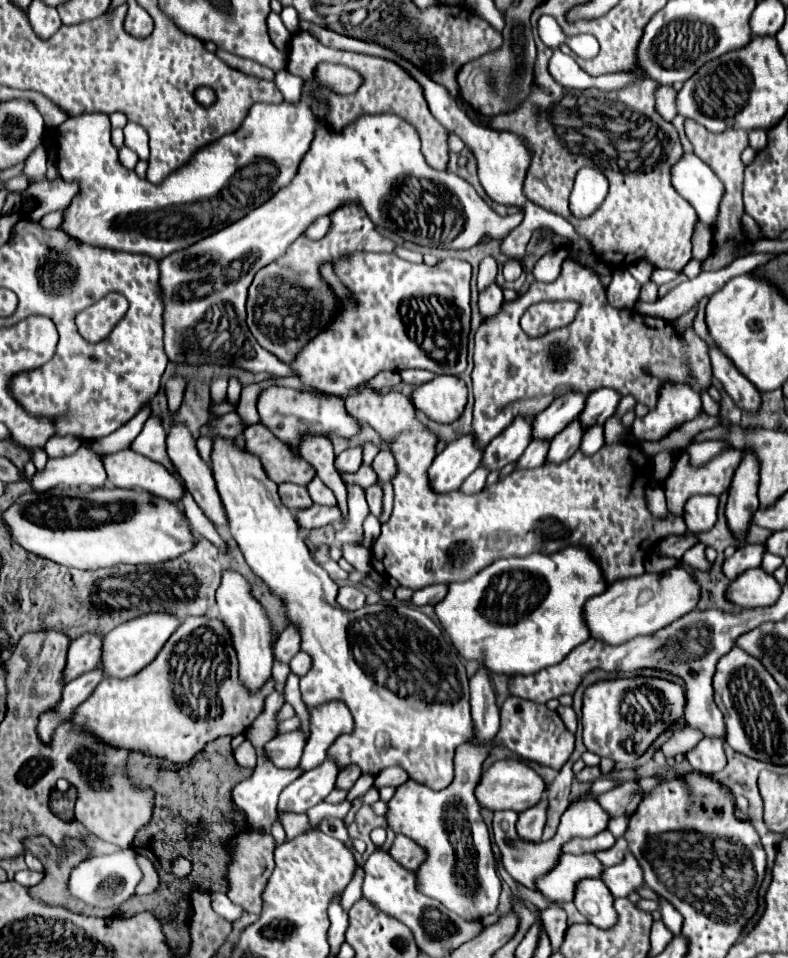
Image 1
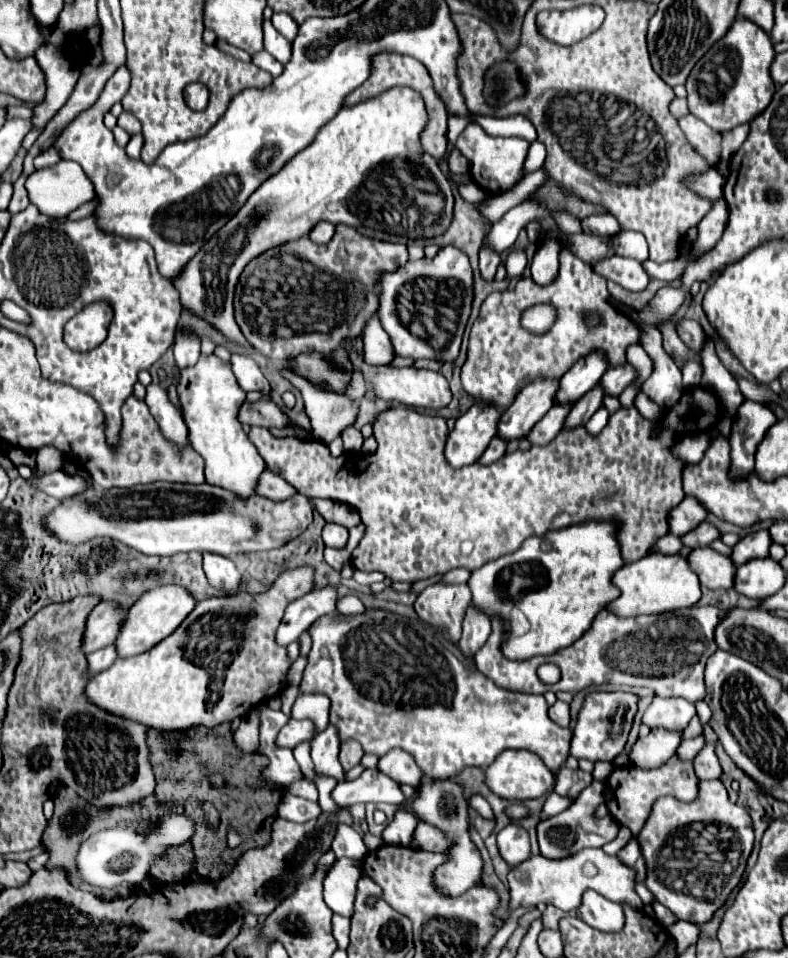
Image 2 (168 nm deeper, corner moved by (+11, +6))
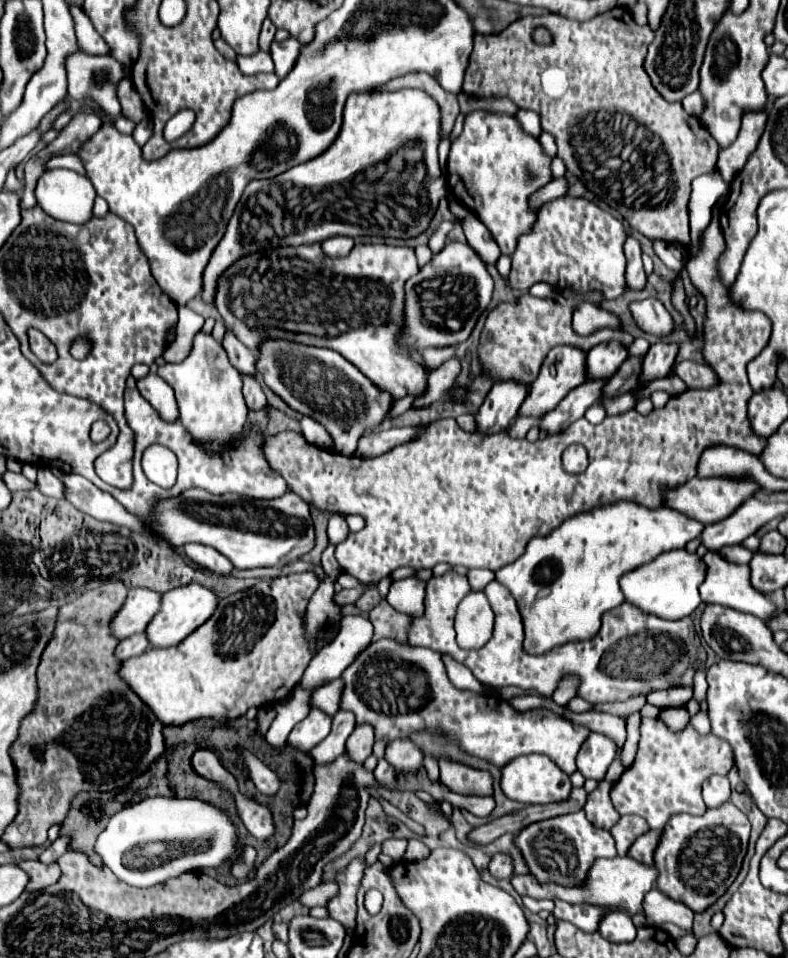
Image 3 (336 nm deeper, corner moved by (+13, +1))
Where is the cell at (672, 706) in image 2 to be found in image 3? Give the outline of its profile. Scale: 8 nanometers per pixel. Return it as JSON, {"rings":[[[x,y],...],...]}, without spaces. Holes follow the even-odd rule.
{"rings":[[[673,687],[667,691],[653,691],[647,695],[647,701],[655,707],[681,707],[687,703],[687,699],[693,697],[691,687]]]}

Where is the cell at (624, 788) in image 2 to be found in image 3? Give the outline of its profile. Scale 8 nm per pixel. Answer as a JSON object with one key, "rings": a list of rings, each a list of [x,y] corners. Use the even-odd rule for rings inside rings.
{"rings":[[[643,717],[639,735],[633,765],[611,789],[615,809],[621,815],[641,815],[651,829],[663,829],[667,819],[677,813],[703,815],[705,803],[701,799],[701,783],[711,775],[727,775],[733,769],[735,757],[731,745],[713,733],[699,735],[691,723],[681,731],[671,731],[659,717]]]}

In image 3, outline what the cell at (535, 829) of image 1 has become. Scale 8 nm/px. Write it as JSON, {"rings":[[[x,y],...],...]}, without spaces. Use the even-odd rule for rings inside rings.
{"rings":[[[495,855],[489,863],[489,873],[497,879],[509,879],[513,875],[513,863],[507,855]]]}

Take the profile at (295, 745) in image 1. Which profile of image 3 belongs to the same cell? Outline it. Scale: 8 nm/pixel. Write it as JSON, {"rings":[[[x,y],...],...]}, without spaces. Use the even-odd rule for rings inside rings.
{"rings":[[[311,709],[311,713],[293,727],[287,743],[299,751],[309,753],[331,731],[331,717],[325,711]]]}

